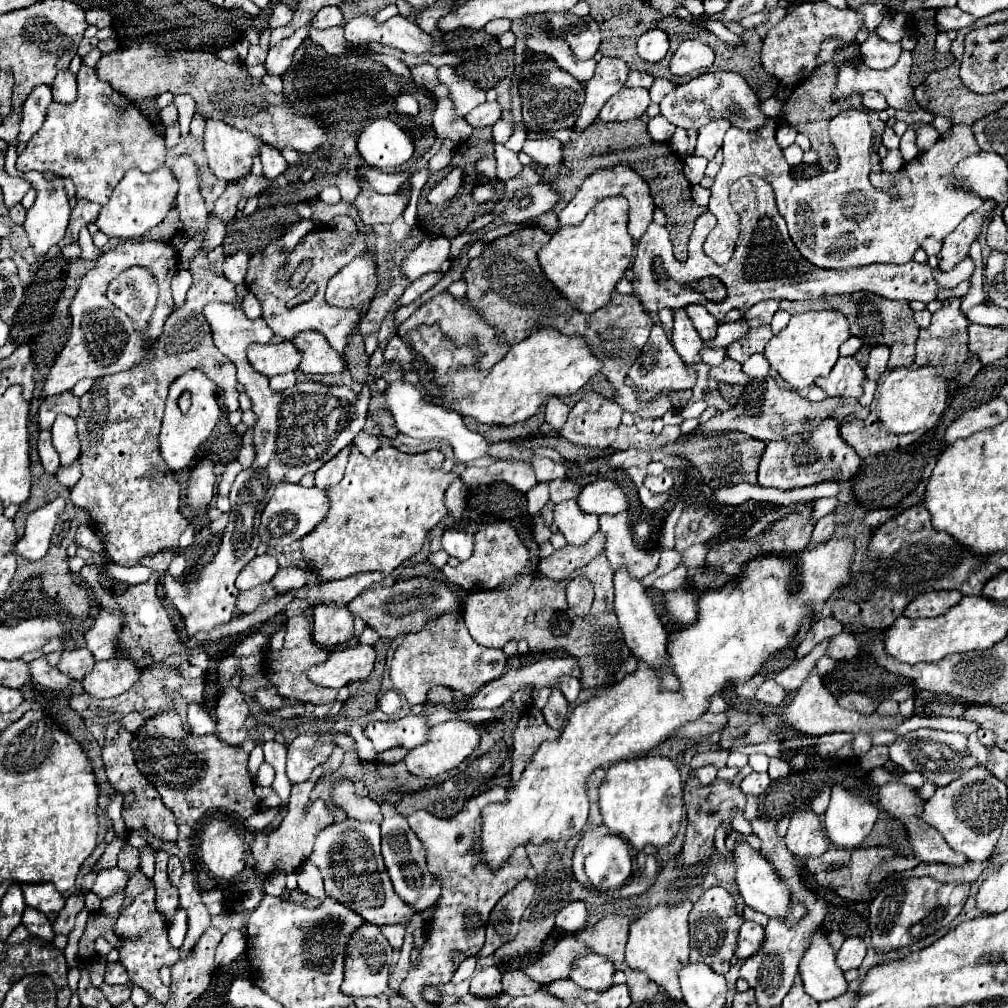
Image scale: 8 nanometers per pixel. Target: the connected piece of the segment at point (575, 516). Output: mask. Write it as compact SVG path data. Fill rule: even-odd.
M576 499L562 501L554 507L554 521L570 545L584 545L598 531L598 515L584 513Z

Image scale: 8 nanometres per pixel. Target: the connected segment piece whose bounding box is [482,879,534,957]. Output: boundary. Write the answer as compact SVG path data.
M524 879L510 895L504 895L494 911L490 913L486 927L486 947L482 949L482 957L492 955L500 945L512 941L520 931L520 919L524 909L530 905L534 897L534 883Z

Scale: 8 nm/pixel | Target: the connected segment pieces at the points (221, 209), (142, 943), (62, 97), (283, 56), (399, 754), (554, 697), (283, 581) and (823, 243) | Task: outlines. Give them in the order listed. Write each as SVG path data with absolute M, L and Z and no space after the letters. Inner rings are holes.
M230 183L226 187L226 191L222 193L222 197L216 201L212 215L218 217L222 223L228 223L234 219L236 215L236 205L240 201L240 185L238 183Z
M150 885L142 895L138 895L130 907L124 907L120 911L120 917L116 921L116 935L122 941L120 963L128 969L130 981L134 985L146 989L160 1003L168 1003L170 987L160 981L160 969L172 967L180 959L180 955L178 955L178 949L170 947L168 925L154 907L154 885Z
M60 71L52 83L56 103L74 103L76 99L76 77L70 71Z
M310 25L298 29L294 35L290 35L290 37L284 39L280 45L276 45L276 47L272 47L272 49L268 51L268 59L266 59L264 67L266 67L266 71L268 71L270 75L282 77L282 75L286 73L286 69L288 69L290 63L292 63L292 55L294 55L294 51L296 51L296 47L306 39L308 29L310 29Z
M392 747L392 749L382 751L382 753L378 755L378 759L384 761L384 763L398 763L398 761L404 759L404 755L406 755L406 749L402 749L402 747Z
M554 687L552 689L552 695L548 699L548 705L542 709L544 711L544 717L546 717L546 723L550 723L550 727L554 727L554 729L560 729L564 725L566 715L568 715L568 705L570 703L562 695L562 691L558 691Z
M286 567L286 569L280 569L280 571L274 575L272 585L276 587L278 593L286 593L286 591L290 591L290 589L300 589L300 587L304 587L306 581L308 581L308 575L318 577L312 567L308 567L308 569L302 569L302 567Z
M846 109L846 111L838 113L830 121L830 137L832 137L832 143L834 143L838 159L840 159L838 169L834 173L820 173L812 179L792 179L790 165L786 163L782 149L776 143L774 123L768 123L758 133L730 127L730 131L724 137L724 145L722 145L724 163L722 163L722 169L716 175L714 185L710 189L712 197L710 197L708 211L716 215L718 223L716 223L714 231L710 233L710 237L706 237L704 253L718 265L726 265L734 253L732 243L722 243L722 217L732 217L732 205L728 199L728 191L730 191L730 185L736 179L740 179L742 175L760 175L774 187L776 205L780 205L780 215L786 219L790 237L792 237L794 245L798 247L798 251L802 253L802 257L820 269L836 269L836 271L864 267L864 265L872 265L872 263L904 265L914 259L914 253L922 247L922 241L926 237L944 241L944 237L948 233L952 233L966 215L970 215L972 211L976 211L984 205L984 199L980 199L976 193L972 193L964 187L958 187L956 175L954 175L954 169L958 167L958 163L964 157L982 151L974 139L970 125L952 125L952 129L946 131L944 135L940 135L940 139L928 151L922 151L916 159L906 163L896 173L896 193L882 193L876 187L872 187L872 183L868 179L870 135L872 135L872 129L870 129L868 113L864 113L860 109Z

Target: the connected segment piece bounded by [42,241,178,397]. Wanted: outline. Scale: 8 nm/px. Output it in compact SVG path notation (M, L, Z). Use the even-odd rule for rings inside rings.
M122 241L116 247L108 249L98 261L96 265L82 277L78 291L72 299L70 305L70 317L72 317L72 331L68 341L64 343L62 351L58 353L54 365L48 371L42 395L50 397L50 395L58 395L60 391L68 391L72 389L80 379L84 377L104 377L104 375L112 375L112 373L120 373L126 371L130 367L134 367L147 360L147 352L144 349L144 335L138 335L138 331L134 329L130 317L124 311L118 311L118 307L114 307L108 297L108 285L126 269L130 267L146 267L156 283L158 283L158 302L156 310L148 323L149 340L157 339L163 332L162 326L165 320L174 311L174 301L172 301L172 293L170 293L170 279L174 277L174 273L178 271L178 255L172 249L170 243L162 243L162 241Z

